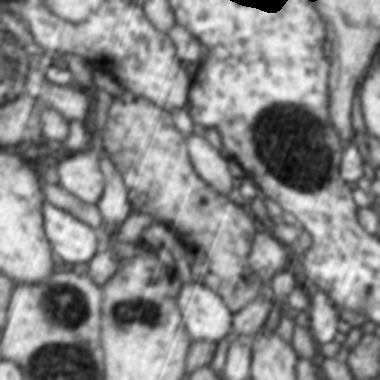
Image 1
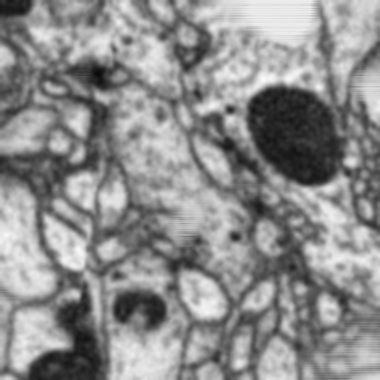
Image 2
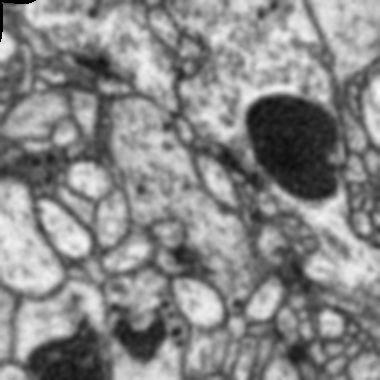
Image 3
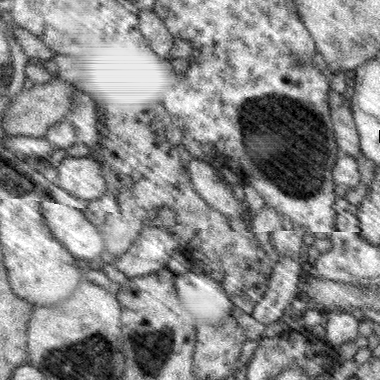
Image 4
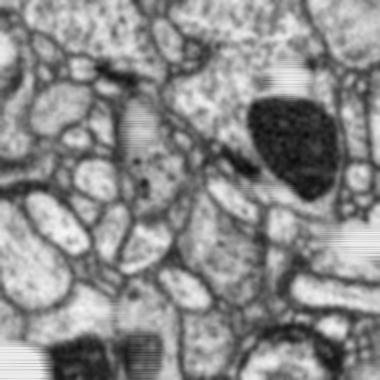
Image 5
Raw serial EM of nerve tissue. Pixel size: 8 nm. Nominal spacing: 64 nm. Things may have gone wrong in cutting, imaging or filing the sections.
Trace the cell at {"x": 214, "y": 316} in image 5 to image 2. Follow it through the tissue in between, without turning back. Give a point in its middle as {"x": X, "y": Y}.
{"x": 203, "y": 343}

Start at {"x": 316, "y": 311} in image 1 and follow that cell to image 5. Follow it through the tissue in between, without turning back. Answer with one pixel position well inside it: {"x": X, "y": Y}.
{"x": 330, "y": 327}

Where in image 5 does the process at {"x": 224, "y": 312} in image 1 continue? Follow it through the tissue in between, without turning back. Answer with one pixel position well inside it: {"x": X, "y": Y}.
{"x": 188, "y": 292}

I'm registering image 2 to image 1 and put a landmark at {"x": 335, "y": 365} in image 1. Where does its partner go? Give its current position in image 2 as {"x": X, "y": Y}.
{"x": 335, "y": 353}

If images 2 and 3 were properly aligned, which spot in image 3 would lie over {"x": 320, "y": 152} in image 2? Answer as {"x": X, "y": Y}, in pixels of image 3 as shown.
{"x": 320, "y": 164}

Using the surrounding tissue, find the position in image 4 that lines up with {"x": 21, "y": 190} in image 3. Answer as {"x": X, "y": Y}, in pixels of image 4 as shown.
{"x": 11, "y": 189}

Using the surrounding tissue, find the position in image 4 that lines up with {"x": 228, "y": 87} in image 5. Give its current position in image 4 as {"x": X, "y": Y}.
{"x": 218, "y": 86}

